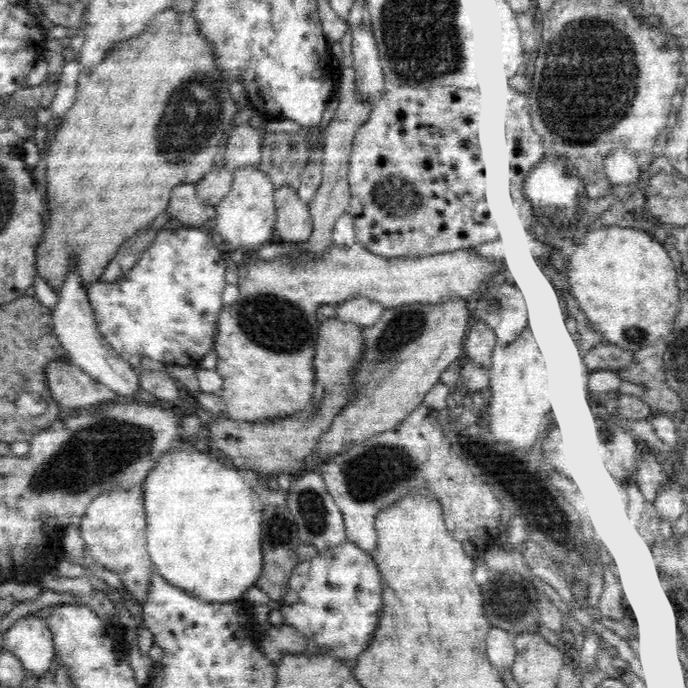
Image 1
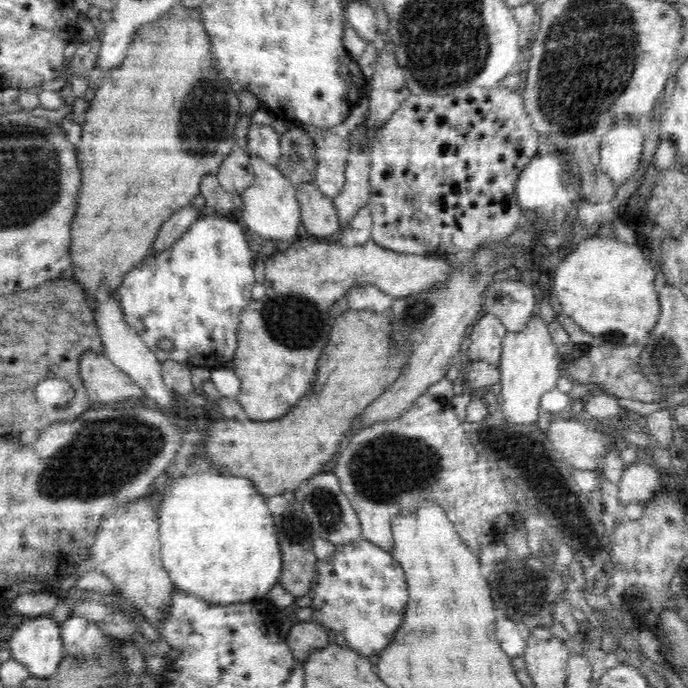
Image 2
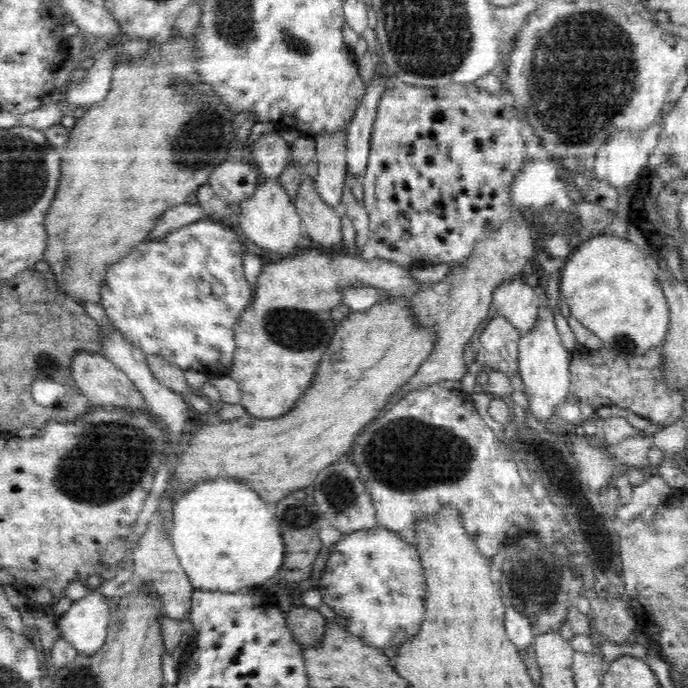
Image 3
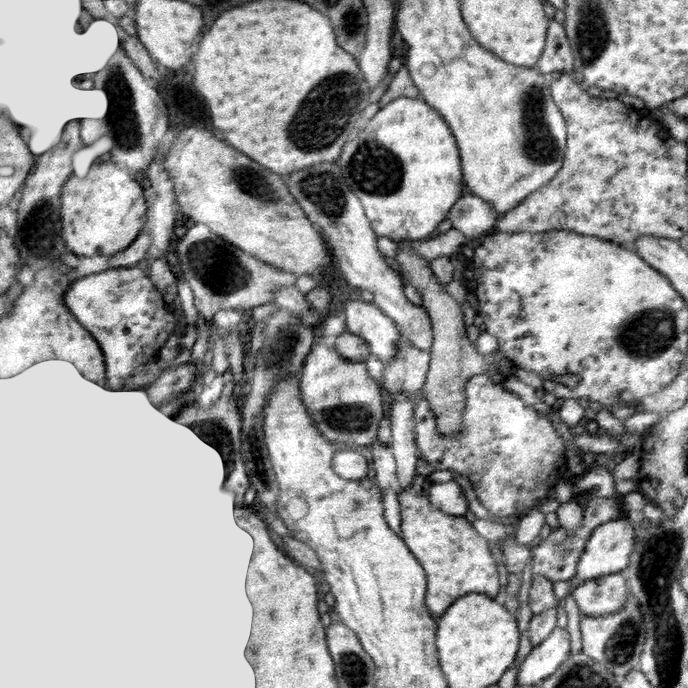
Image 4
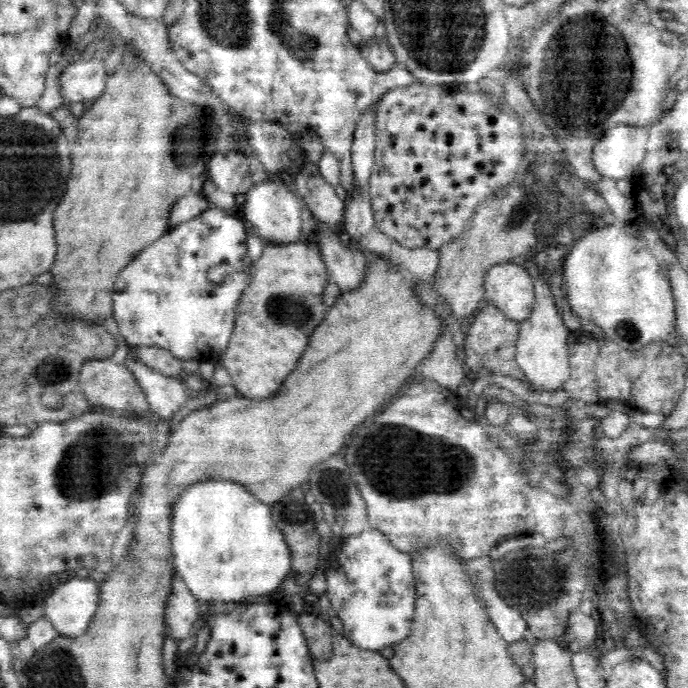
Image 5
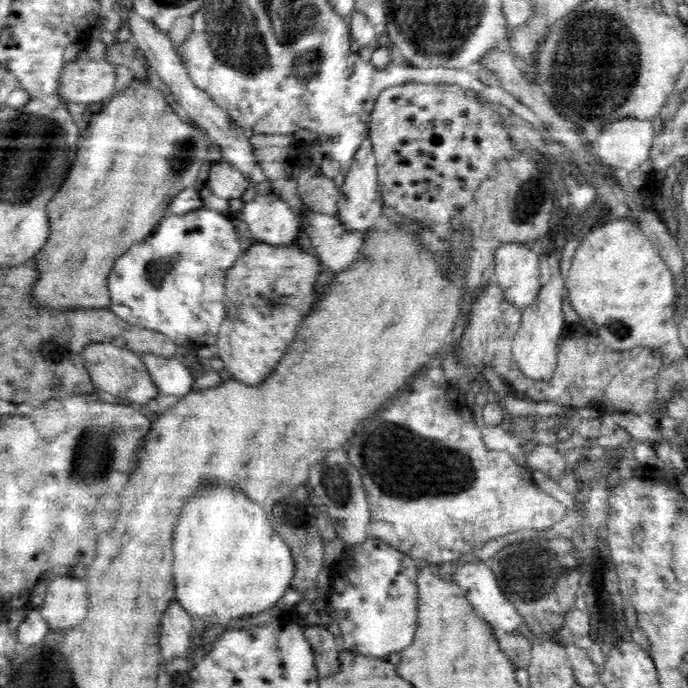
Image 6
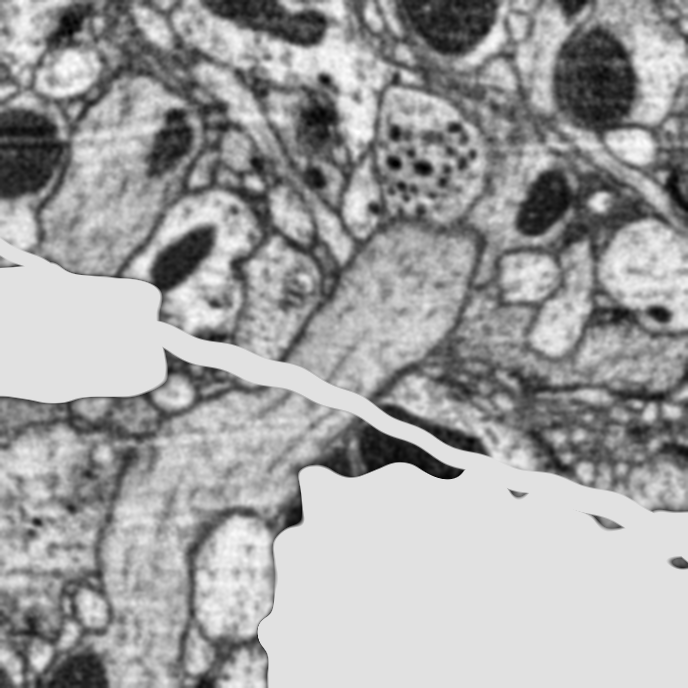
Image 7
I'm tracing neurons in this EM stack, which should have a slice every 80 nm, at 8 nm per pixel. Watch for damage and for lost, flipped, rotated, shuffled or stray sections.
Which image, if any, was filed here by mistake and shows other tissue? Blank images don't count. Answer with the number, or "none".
4

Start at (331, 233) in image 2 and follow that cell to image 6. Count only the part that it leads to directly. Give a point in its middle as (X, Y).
(319, 193)

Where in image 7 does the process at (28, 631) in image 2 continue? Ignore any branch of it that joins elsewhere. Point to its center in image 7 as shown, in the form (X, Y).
(92, 610)

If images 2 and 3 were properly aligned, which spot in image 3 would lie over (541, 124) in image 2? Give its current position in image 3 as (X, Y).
(532, 133)

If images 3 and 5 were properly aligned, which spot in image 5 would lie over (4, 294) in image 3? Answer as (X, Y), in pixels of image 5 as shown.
(15, 308)

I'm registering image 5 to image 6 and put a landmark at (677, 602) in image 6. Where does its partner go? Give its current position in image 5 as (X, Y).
(687, 608)

